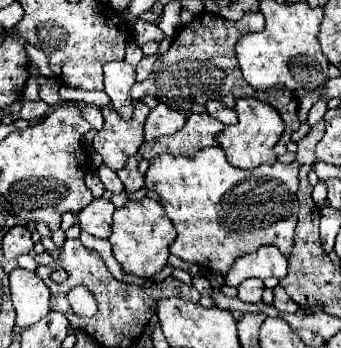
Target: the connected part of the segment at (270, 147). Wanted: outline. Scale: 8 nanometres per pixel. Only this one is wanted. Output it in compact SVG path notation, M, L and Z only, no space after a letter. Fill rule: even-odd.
M240 98L240 100L236 100L234 110L238 114L238 124L226 126L216 136L218 144L226 152L228 162L232 166L236 166L236 168L242 168L242 170L252 170L252 168L258 168L262 164L276 162L274 146L280 140L280 134L284 132L284 122L282 122L280 114L270 104L264 104L264 102L256 100L256 98Z

